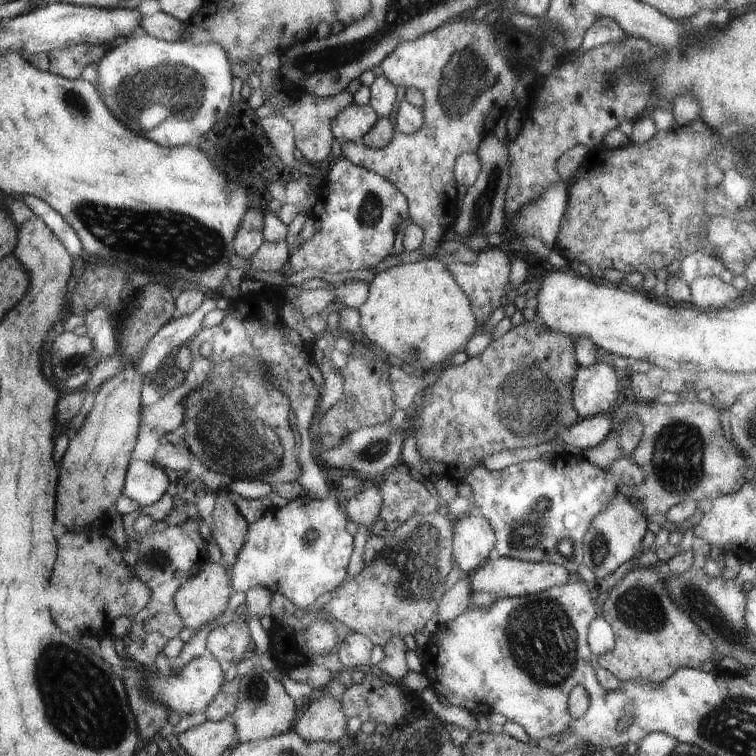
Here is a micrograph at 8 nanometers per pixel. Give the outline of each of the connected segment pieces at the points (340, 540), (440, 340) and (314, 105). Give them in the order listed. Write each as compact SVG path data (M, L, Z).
M333 489L323 499L313 499L302 493L282 508L271 507L259 520L251 522L246 544L231 571L235 590L247 592L251 586L263 586L273 593L281 594L294 608L301 609L309 606L327 590L337 587L346 576L354 538L346 530L348 519L340 506L341 502Z
M431 257L411 263L402 263L379 271L369 282L365 300L356 308L359 330L367 342L385 355L399 358L413 368L439 370L439 364L447 362L453 354L464 350L468 340L478 330L471 316L467 296L457 286L443 261Z
M343 89L336 95L330 97L318 97L311 93L297 96L289 106L281 106L278 113L292 128L294 136L294 148L302 154L302 158L309 162L325 162L330 158L329 148L333 142L333 135L330 131L330 122L352 103L352 94Z

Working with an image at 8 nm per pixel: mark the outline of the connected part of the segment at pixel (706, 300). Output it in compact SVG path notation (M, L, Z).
M702 276L689 284L690 303L702 309L716 309L733 301L749 298L747 291L739 291L719 277Z

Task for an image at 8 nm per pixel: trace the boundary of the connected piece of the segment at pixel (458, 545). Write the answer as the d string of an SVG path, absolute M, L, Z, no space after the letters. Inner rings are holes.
M473 514L453 519L451 558L463 575L469 575L486 559L495 543L489 522Z

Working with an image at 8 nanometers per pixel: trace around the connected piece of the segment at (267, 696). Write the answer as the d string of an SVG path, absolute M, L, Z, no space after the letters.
M259 667L253 668L240 679L239 704L232 715L235 719L235 727L238 729L237 741L240 743L252 742L256 739L279 736L283 732L287 732L291 726L293 714L295 714L295 704L287 696L282 685Z

